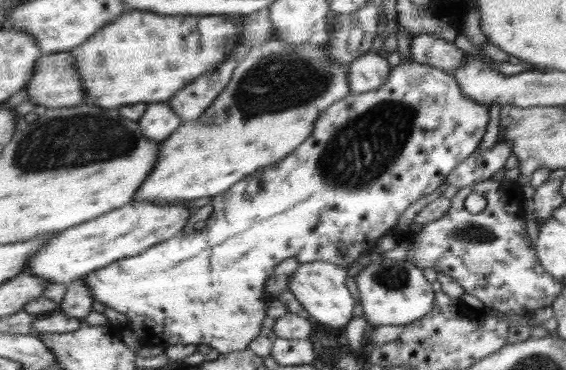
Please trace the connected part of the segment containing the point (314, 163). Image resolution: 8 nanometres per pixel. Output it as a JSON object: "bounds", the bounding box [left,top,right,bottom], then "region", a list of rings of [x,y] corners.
{"bounds":[83,60,490,354],"region":[[[413,60],[402,62],[390,70],[388,80],[376,90],[350,94],[324,110],[320,114],[320,118],[316,120],[312,134],[302,144],[298,144],[296,150],[287,154],[286,158],[273,166],[264,166],[254,174],[250,174],[249,177],[236,182],[228,190],[213,197],[213,211],[206,221],[205,229],[200,231],[194,229],[188,234],[182,230],[179,235],[160,242],[141,254],[122,258],[114,262],[113,265],[106,266],[105,269],[89,273],[83,280],[93,291],[93,298],[96,301],[128,318],[128,328],[138,339],[141,348],[155,345],[165,349],[169,346],[176,346],[176,344],[208,344],[220,354],[242,351],[248,348],[250,342],[254,341],[262,332],[262,320],[266,318],[268,300],[270,299],[265,294],[265,284],[280,262],[294,258],[298,260],[299,264],[328,262],[348,270],[354,262],[359,261],[362,256],[370,254],[375,249],[378,239],[385,238],[387,232],[397,226],[400,214],[410,204],[432,194],[444,183],[444,178],[447,178],[458,164],[465,161],[478,148],[478,144],[482,142],[482,136],[488,128],[488,120],[490,120],[490,108],[466,97],[458,85],[458,81],[450,75],[449,71],[434,68],[428,64],[418,64]]]}

